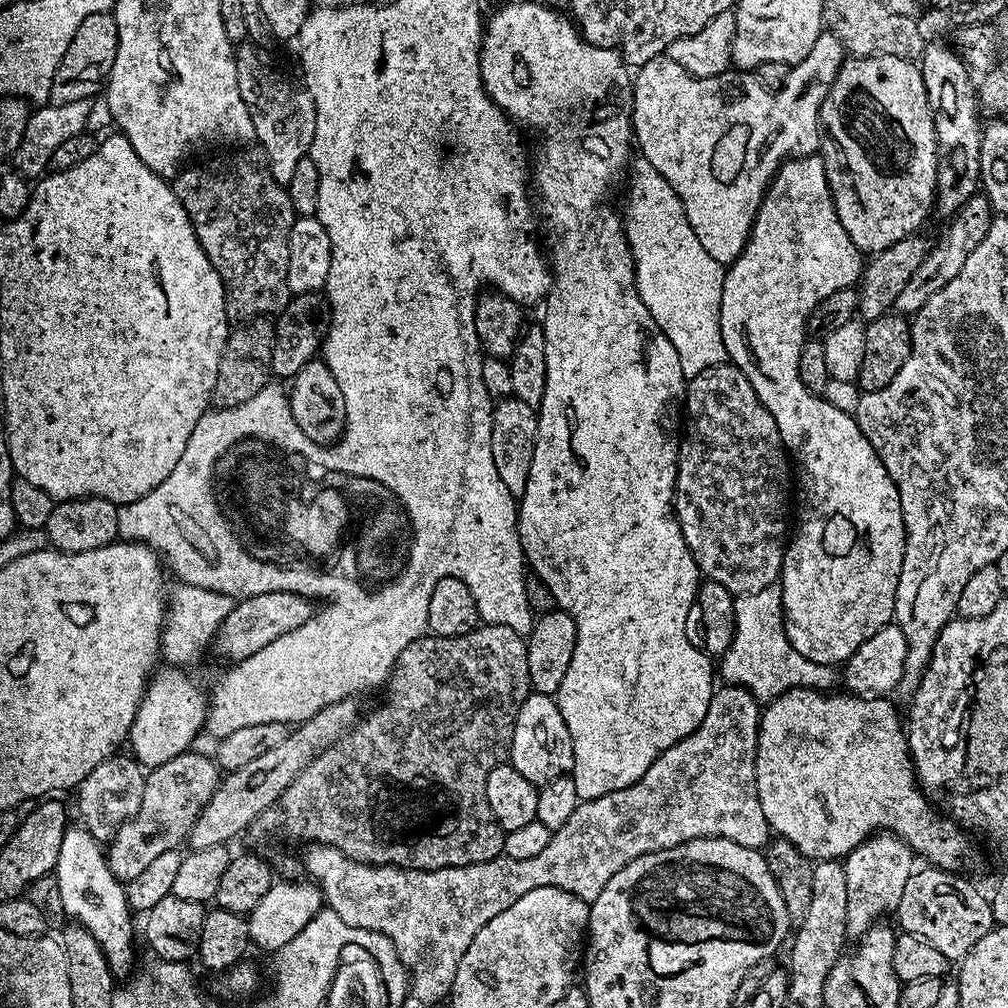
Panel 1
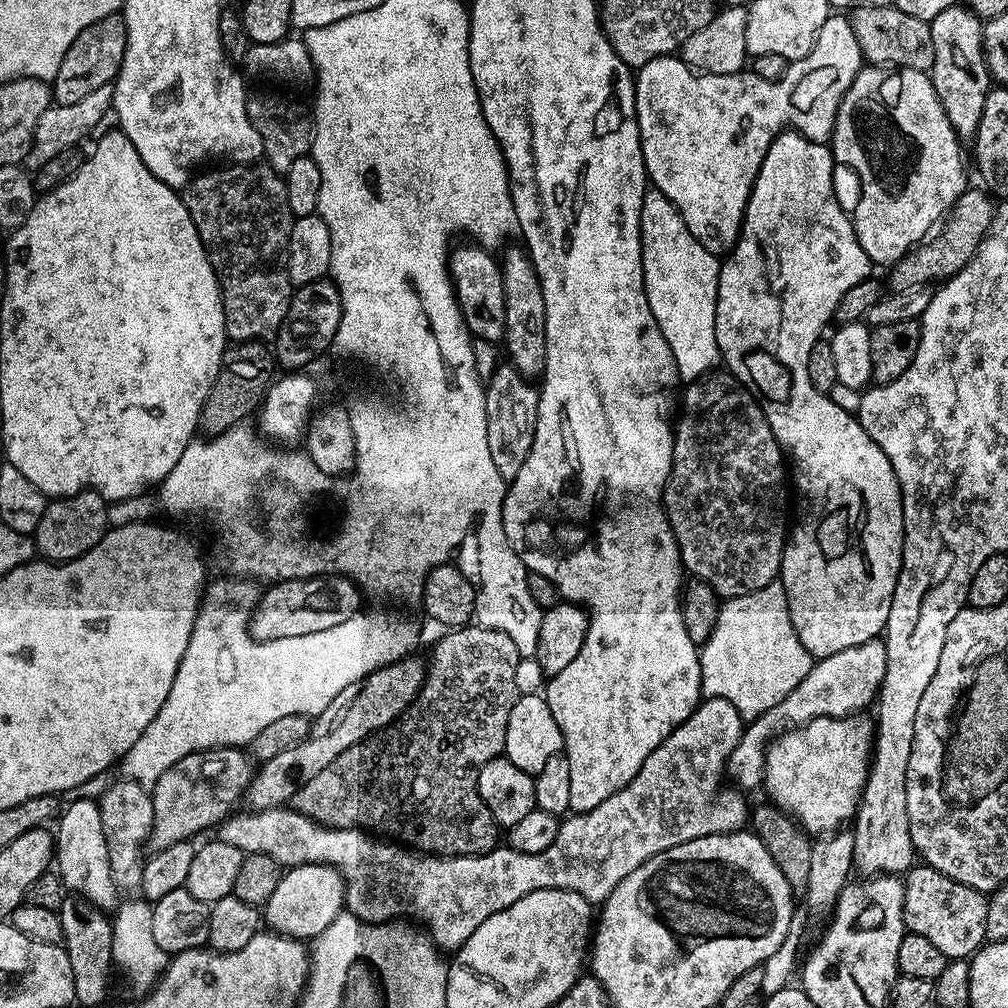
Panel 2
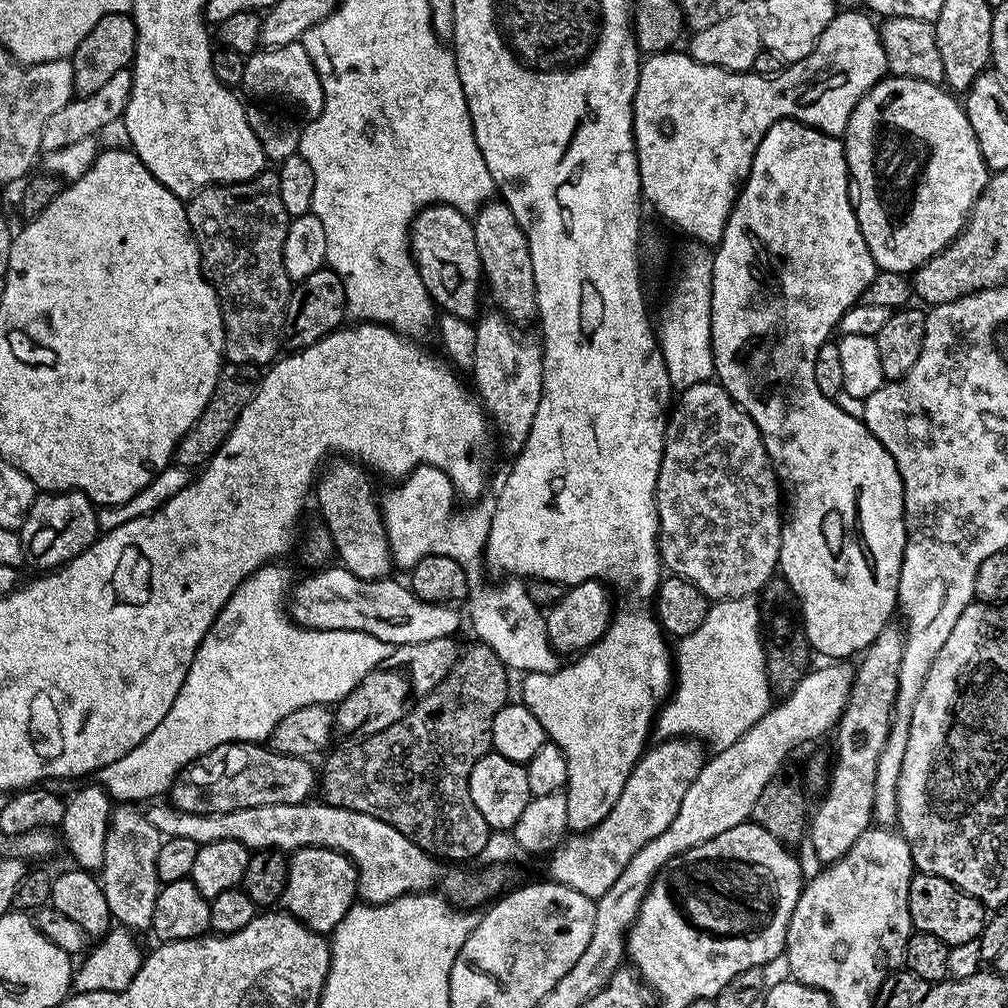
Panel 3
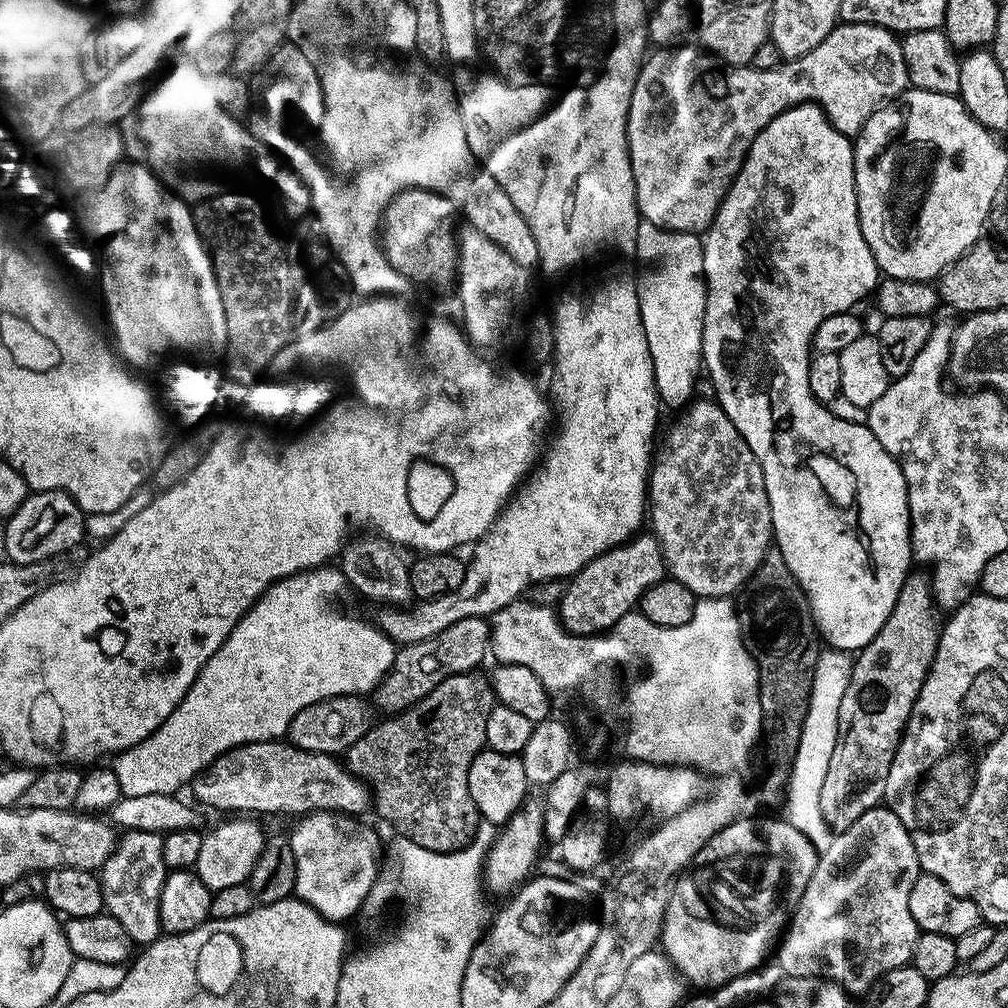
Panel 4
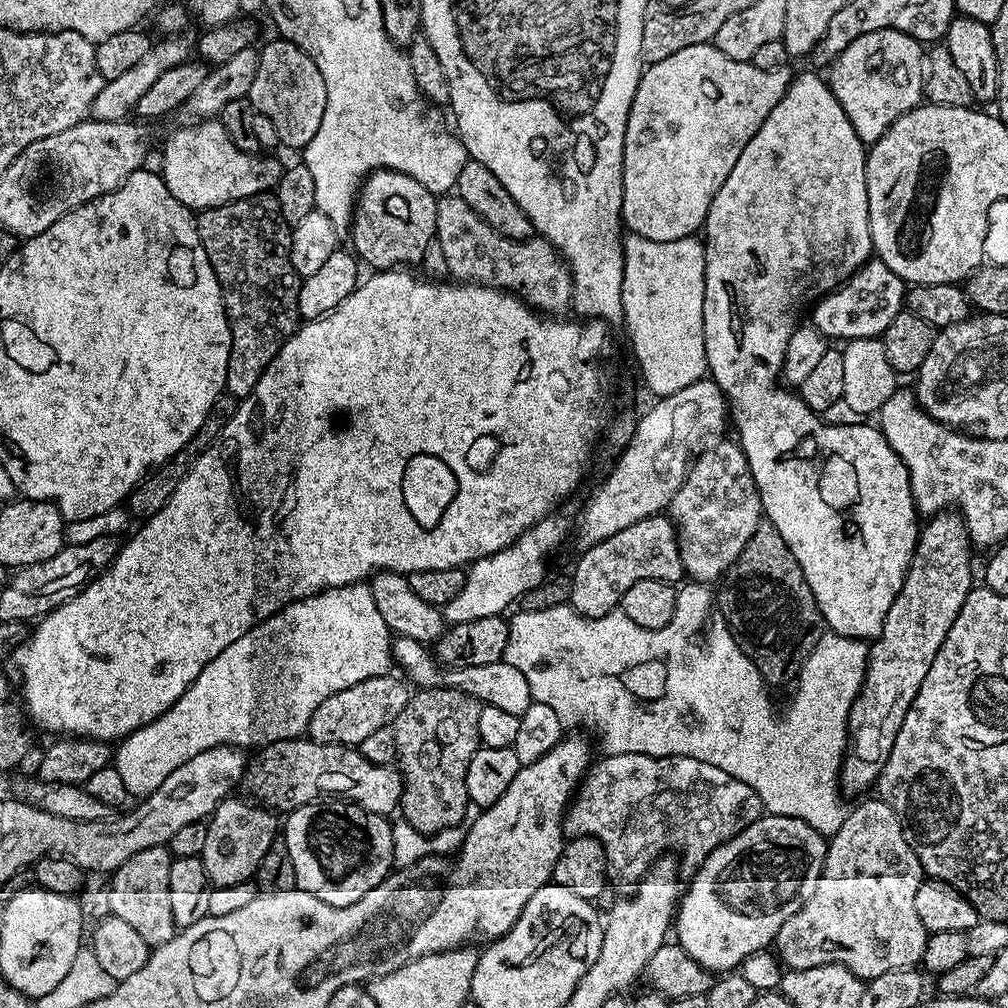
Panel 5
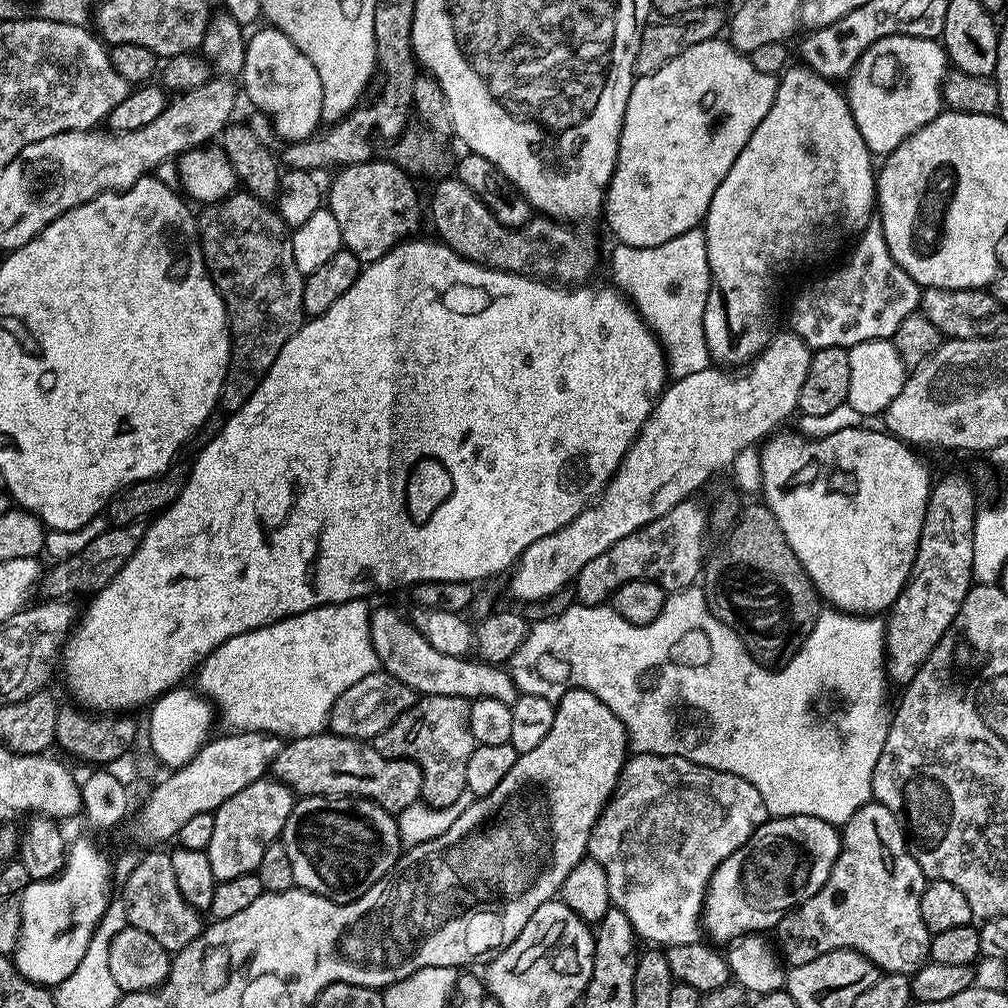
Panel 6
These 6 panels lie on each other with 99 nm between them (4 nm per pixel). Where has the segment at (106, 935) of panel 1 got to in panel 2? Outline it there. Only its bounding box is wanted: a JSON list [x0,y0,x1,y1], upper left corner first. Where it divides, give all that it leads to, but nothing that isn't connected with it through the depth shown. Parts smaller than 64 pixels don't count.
[54,800,118,909]

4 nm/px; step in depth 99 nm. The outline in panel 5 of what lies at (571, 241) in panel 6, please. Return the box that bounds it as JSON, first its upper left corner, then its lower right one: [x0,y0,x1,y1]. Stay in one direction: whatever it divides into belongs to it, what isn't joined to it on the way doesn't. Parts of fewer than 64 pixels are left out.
[435,194,572,314]

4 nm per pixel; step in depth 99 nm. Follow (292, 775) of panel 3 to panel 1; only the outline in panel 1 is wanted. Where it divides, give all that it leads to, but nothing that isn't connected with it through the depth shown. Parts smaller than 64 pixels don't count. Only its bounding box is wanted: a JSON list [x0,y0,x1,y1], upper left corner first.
[106,751,222,882]

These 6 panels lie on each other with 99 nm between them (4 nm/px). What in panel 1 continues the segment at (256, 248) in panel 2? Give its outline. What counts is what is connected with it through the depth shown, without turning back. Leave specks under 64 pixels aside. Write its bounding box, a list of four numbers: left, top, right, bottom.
[171,146,297,321]

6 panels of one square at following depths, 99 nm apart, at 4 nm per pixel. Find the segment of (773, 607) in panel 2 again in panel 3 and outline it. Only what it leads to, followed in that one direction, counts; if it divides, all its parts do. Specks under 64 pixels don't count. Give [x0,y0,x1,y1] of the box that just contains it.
[654,596,770,750]

